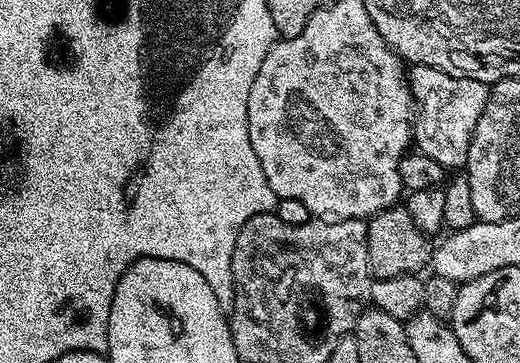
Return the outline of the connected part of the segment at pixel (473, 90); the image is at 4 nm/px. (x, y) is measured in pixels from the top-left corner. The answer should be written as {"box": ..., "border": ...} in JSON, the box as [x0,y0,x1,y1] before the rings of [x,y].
{"box":[408,65,490,171],"border":[[[415,65],[408,70],[409,91],[415,102],[413,141],[423,155],[435,159],[447,171],[457,171],[470,160],[472,133],[483,115],[490,86],[470,77],[444,73],[442,69]]]}

